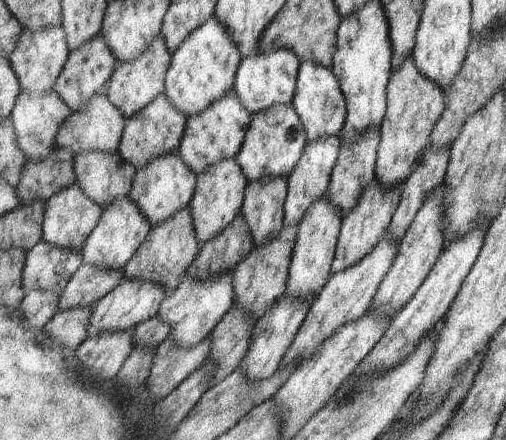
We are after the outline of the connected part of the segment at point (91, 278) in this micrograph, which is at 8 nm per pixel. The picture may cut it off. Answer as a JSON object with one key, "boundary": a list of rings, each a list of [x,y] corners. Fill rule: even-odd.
{"boundary":[[[83,263],[68,283],[68,288],[61,293],[58,312],[95,307],[99,300],[118,288],[124,278],[125,270],[111,272],[95,264]]]}

